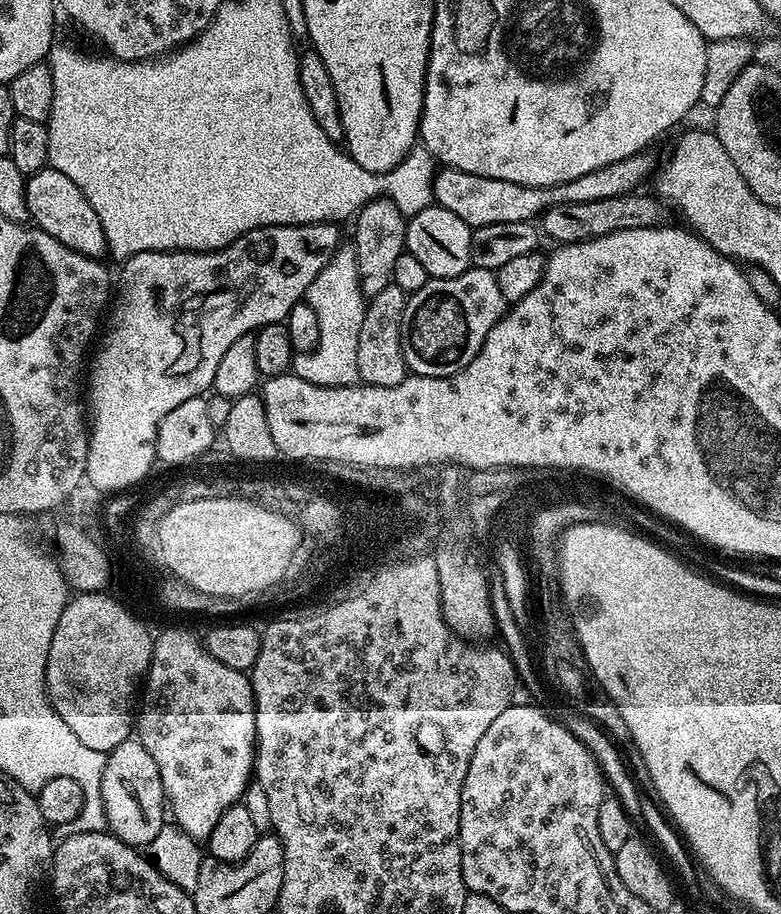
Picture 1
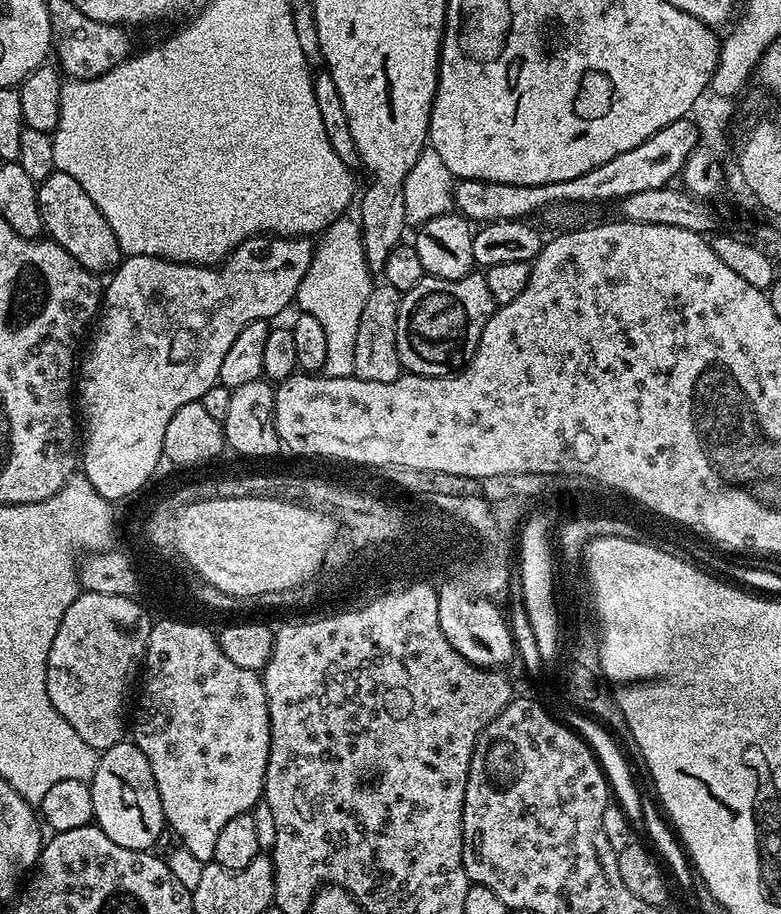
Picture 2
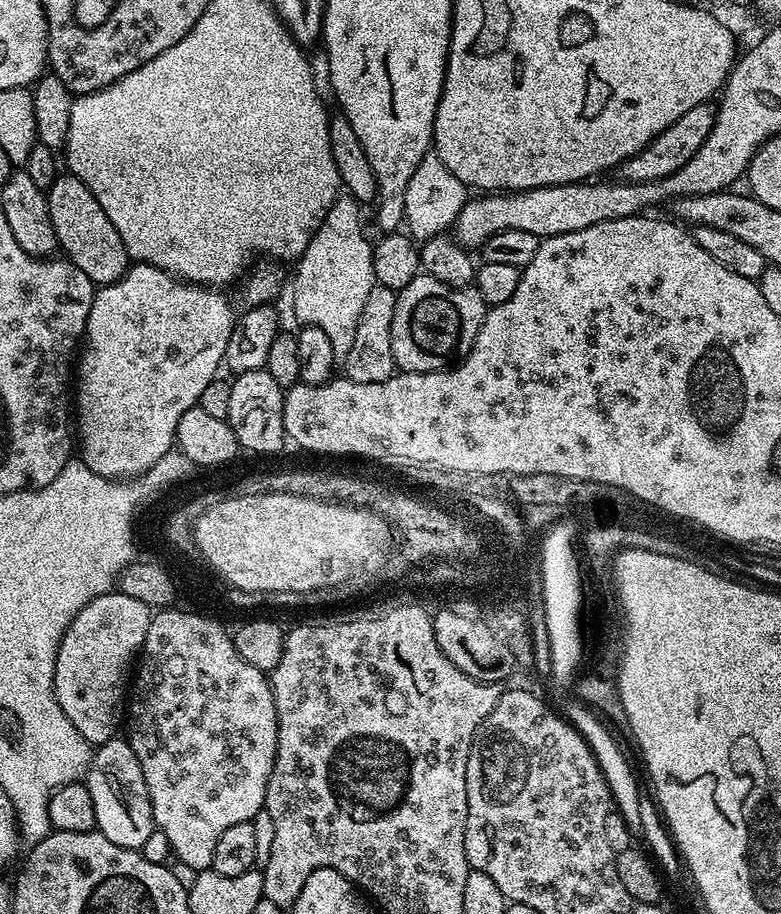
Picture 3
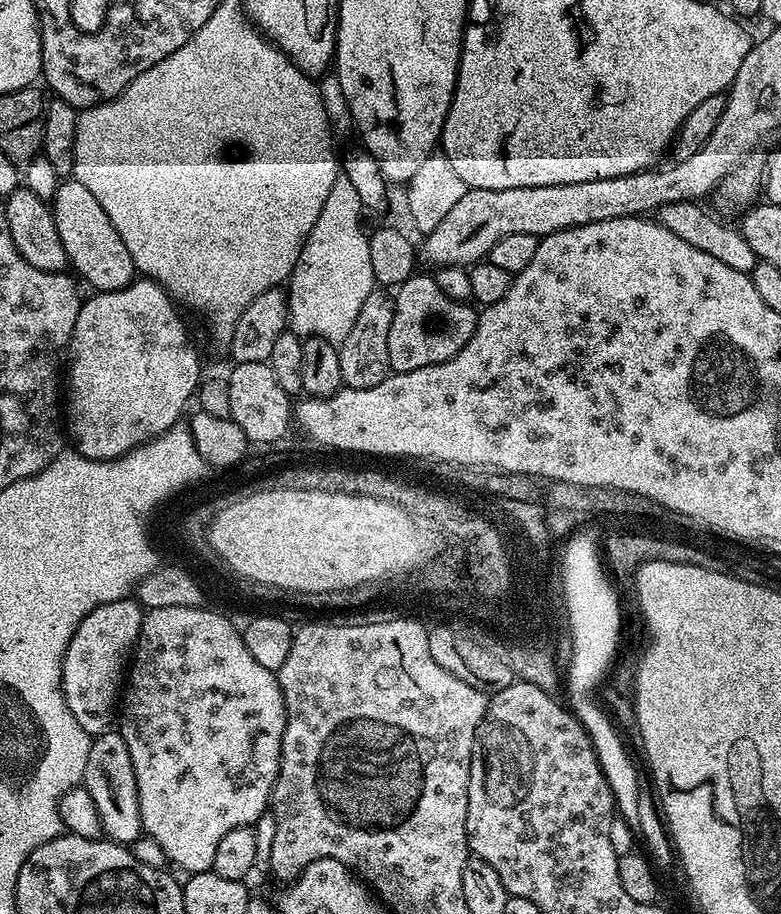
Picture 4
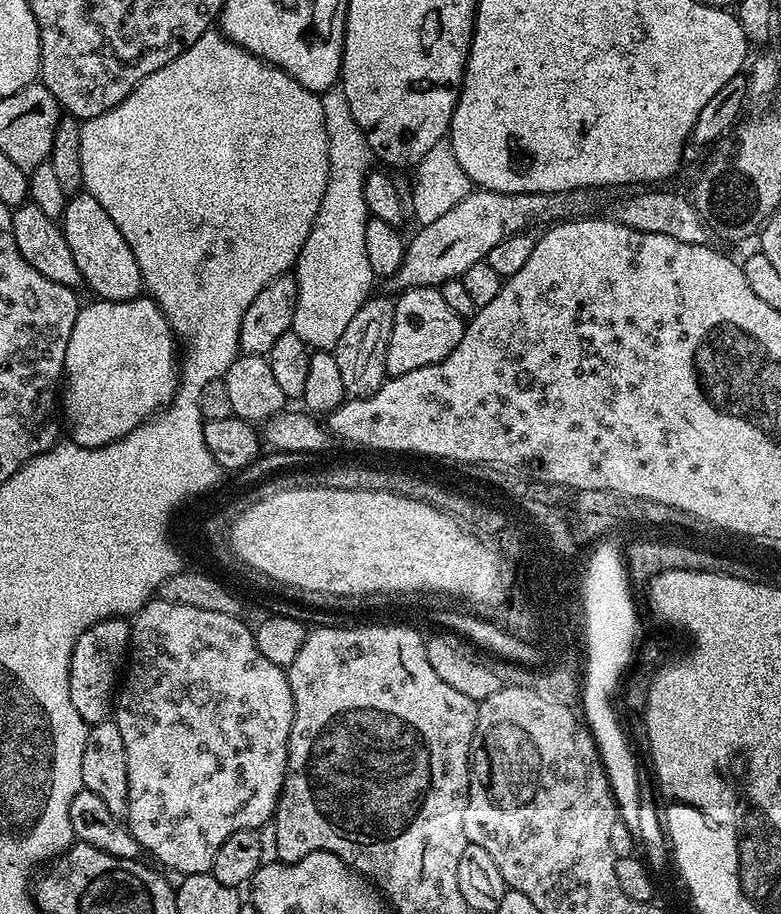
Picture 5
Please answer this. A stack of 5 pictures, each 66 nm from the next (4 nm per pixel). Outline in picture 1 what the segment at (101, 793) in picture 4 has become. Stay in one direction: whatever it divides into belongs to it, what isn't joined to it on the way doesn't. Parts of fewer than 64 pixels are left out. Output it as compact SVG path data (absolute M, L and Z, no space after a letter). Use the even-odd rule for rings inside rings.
M123 740L121 744L114 746L112 752L107 753L98 792L101 802L104 803L104 816L109 824L107 827L122 842L133 846L148 846L166 825L162 774L140 740Z

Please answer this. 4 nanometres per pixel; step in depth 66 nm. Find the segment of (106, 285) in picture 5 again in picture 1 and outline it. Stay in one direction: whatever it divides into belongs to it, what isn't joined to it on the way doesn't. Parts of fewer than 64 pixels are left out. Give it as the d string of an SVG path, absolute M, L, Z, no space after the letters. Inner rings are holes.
M46 166L25 179L24 189L28 215L35 227L50 234L50 238L58 238L62 246L83 256L100 258L107 253L106 234L102 230L102 222L98 222L98 214L94 214L94 206L86 202L86 194L82 194L82 190L78 190L78 186L74 186L66 174Z

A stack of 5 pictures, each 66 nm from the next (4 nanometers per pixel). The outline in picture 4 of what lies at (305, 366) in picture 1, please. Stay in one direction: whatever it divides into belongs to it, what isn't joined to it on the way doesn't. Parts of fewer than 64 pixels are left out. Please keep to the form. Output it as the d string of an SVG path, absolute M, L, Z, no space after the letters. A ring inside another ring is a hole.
M343 174L337 175L322 214L318 214L314 230L304 239L302 254L298 254L298 262L286 281L288 323L297 336L317 336L340 345L346 334L354 330L362 302L377 287L374 269L370 267L369 233L360 225L360 215L362 209L354 186Z

